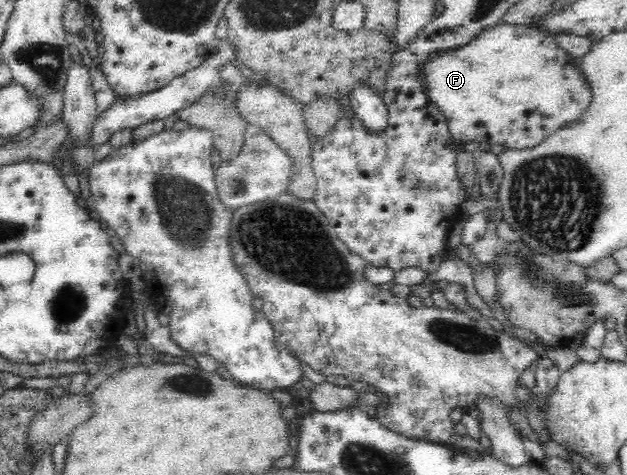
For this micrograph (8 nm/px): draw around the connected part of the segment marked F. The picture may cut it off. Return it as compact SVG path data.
M504 22L496 27L484 30L476 39L473 39L473 42L463 45L457 51L449 51L449 53L443 53L443 55L433 55L433 59L423 69L423 84L427 88L429 98L445 114L451 137L453 137L458 145L471 141L477 143L487 141L491 146L503 145L505 150L524 150L535 147L560 127L567 125L567 123L577 121L589 109L592 99L591 84L587 82L587 78L585 78L585 74L581 70L580 58L572 56L565 48L559 46L555 39L541 36L541 33L537 29L533 29L531 25L513 25L505 24Z

